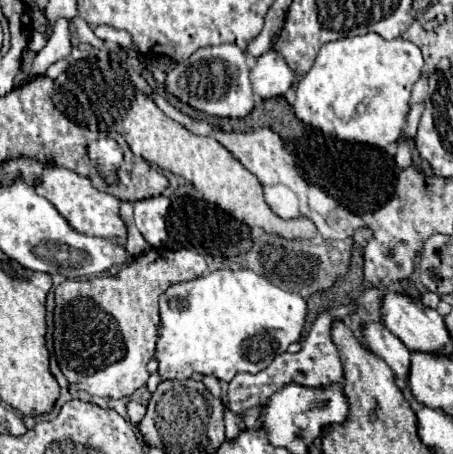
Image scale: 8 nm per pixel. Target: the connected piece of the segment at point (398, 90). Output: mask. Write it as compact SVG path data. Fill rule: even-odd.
M368 32L364 36L328 42L320 48L312 70L298 82L294 112L304 124L324 134L384 148L396 142L406 126L410 92L422 68L420 48L402 38L384 40Z

